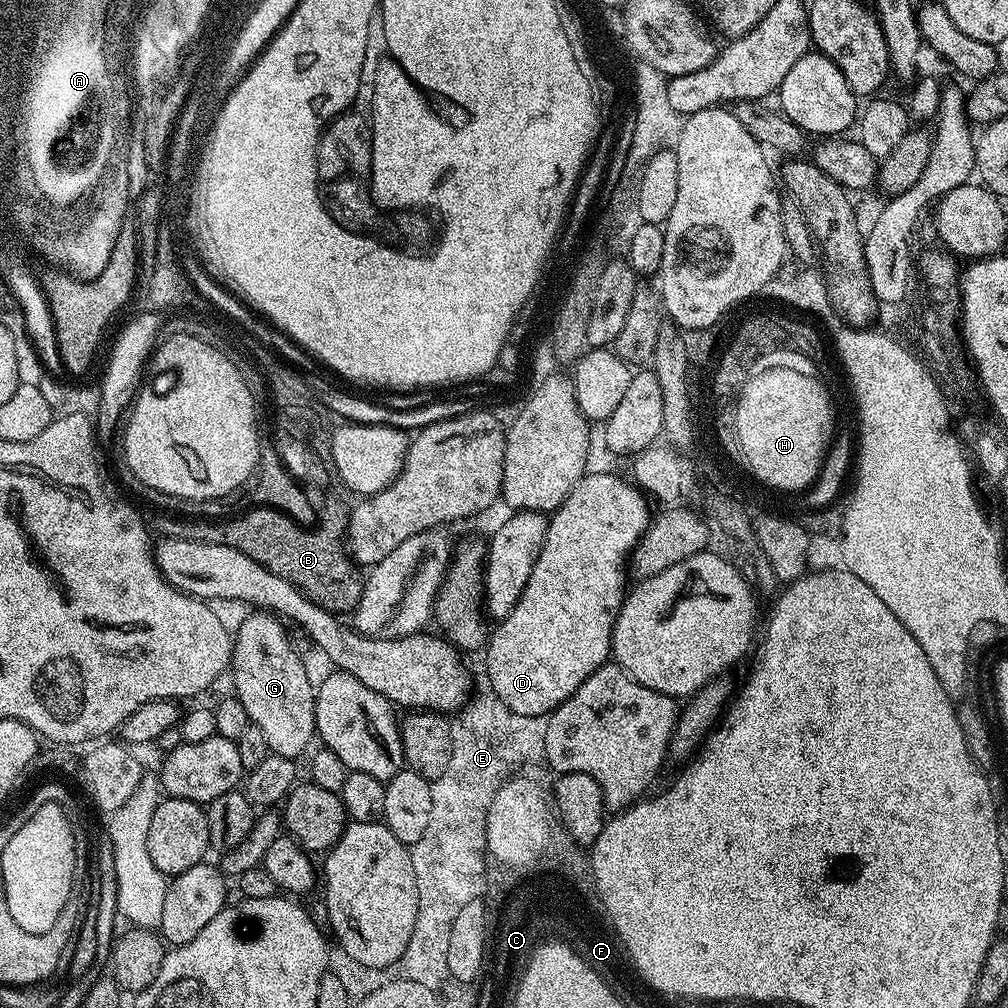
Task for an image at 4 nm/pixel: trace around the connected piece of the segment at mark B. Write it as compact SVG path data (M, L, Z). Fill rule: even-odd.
M340 504L326 505L324 512L322 508L322 519L318 524L318 527L323 530L324 536L304 536L308 528L297 524L295 520L284 515L283 512L279 512L277 516L272 516L272 513L275 511L273 508L263 506L254 508L253 512L246 513L247 511L245 511L235 518L228 518L223 522L213 522L207 518L187 518L188 520L168 518L172 520L165 522L163 535L177 540L201 540L211 544L225 544L234 550L242 550L242 554L246 554L246 558L254 558L254 562L266 566L266 570L286 578L286 582L290 582L295 588L305 592L316 604L321 604L327 612L335 612L337 614L351 613L360 601L364 580L361 574L359 576L356 573L358 571L357 565L352 557L349 556L346 547L349 509L347 507L344 509Z

